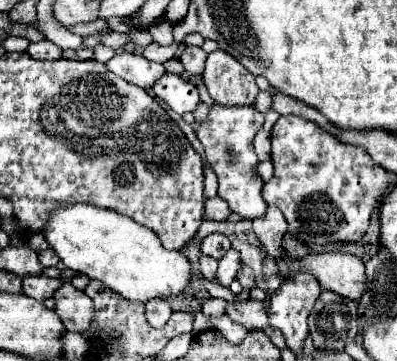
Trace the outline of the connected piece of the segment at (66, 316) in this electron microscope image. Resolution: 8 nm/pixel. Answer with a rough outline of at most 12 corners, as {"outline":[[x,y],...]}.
{"outline":[[64,283],[56,313],[66,331],[86,333],[94,305],[84,291]]}

